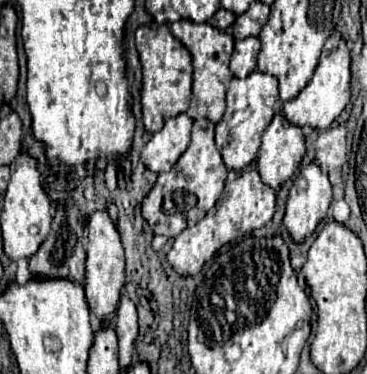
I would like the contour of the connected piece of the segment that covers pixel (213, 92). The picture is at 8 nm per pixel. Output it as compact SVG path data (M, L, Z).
M176 21L170 25L172 29L172 35L176 39L182 41L182 45L190 51L192 55L192 63L194 63L194 83L192 83L192 103L190 103L190 109L186 111L188 117L192 119L210 119L212 123L218 123L224 115L224 109L226 109L226 89L228 89L228 83L232 81L232 73L228 69L228 61L230 61L230 55L232 55L232 49L234 49L234 39L208 25L208 23L192 23L192 21Z

